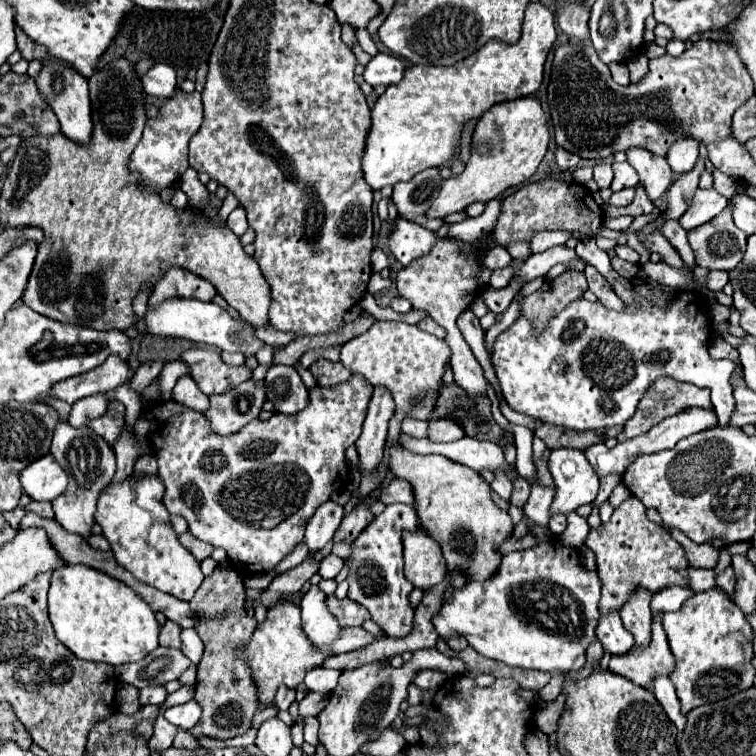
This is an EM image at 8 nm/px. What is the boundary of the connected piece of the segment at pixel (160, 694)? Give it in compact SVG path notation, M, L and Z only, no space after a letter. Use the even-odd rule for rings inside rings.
M147 686L141 690L141 704L163 704L167 698L167 690L163 686Z

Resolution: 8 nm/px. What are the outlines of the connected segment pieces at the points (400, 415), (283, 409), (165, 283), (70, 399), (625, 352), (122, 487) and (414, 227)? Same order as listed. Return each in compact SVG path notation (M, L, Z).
M379 322L375 324L375 328L371 328L371 332L365 332L363 336L347 342L341 348L339 362L353 374L365 376L373 386L383 386L391 392L395 414L389 422L389 438L397 440L401 434L401 422L405 418L431 418L439 398L439 390L443 386L445 364L449 362L449 358L451 348L445 344L445 340L431 336L429 332L423 332L413 324Z
M271 366L263 382L265 396L275 404L275 412L297 414L309 404L309 390L293 366Z
M171 268L155 284L147 304L153 308L167 298L197 298L203 302L211 302L211 298L215 294L217 294L217 290L207 280L197 278L195 274L191 274L183 268Z
M109 356L99 368L85 372L83 376L75 376L71 380L55 384L55 388L51 388L51 396L67 404L75 404L77 400L91 394L101 392L111 394L117 386L127 382L129 376L131 376L129 364L125 360L119 360L119 356Z
M637 292L637 304L627 304L625 312L611 312L599 302L577 300L569 304L539 338L531 334L531 322L517 318L517 322L499 336L493 348L493 368L501 384L507 404L523 414L529 414L541 422L549 422L573 430L609 428L625 424L637 410L639 400L647 388L661 376L669 376L677 382L689 382L699 388L709 388L713 396L713 408L719 418L719 426L729 426L735 410L735 398L729 384L731 360L713 360L709 356L709 300L699 292L679 292L667 308L657 308Z
M131 476L123 484L109 484L99 498L95 520L103 528L103 536L109 540L119 566L143 584L189 602L205 576L191 552L179 544L169 522L169 512L161 502L163 492L163 482L157 476L143 476L137 482Z
M397 218L395 226L389 234L389 252L403 264L409 266L413 260L417 260L419 256L425 256L427 250L431 250L431 244L435 244L435 240L441 240L445 236L437 236L427 228L421 228L415 222Z

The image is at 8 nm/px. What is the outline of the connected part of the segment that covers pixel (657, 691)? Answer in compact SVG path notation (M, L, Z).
M659 676L653 680L653 694L659 700L659 704L663 706L663 710L667 712L669 720L677 726L679 732L685 730L685 722L687 716L681 714L681 706L679 706L679 698L675 694L675 688L671 684L671 680L667 676Z

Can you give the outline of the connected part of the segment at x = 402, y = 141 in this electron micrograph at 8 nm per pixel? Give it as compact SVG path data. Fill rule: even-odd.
M531 2L525 12L523 34L517 44L491 40L455 66L411 66L399 84L379 96L371 110L373 126L363 156L365 180L373 190L407 182L417 172L449 162L459 146L467 122L479 120L491 106L537 92L543 64L557 38L555 18L541 2Z

